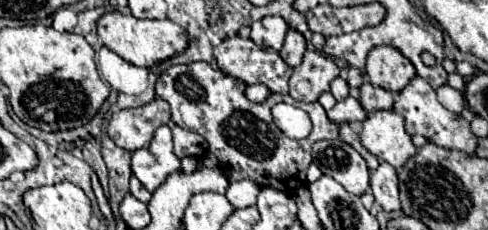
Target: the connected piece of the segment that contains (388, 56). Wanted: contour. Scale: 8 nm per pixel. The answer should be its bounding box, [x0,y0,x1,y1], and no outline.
[366,46,416,92]

